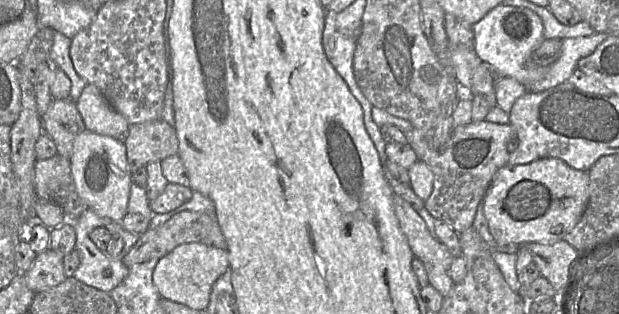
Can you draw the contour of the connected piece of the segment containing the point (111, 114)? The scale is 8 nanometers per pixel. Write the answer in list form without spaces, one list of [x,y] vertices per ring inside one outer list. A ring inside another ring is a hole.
[[[85,85],[76,106],[86,129],[115,139],[126,135],[129,129],[126,118],[109,104],[95,85]]]

